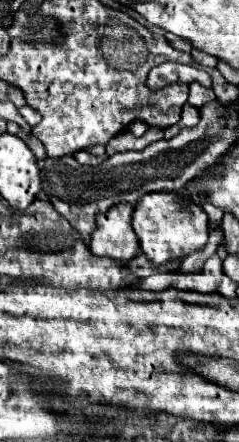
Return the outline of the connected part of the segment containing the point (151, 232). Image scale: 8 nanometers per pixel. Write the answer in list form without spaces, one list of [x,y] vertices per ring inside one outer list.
[[[153,192],[149,196],[143,196],[135,204],[133,230],[139,238],[143,254],[153,264],[167,264],[167,262],[181,260],[201,250],[209,238],[209,222],[205,210],[199,204],[181,206],[179,196],[173,192]]]

